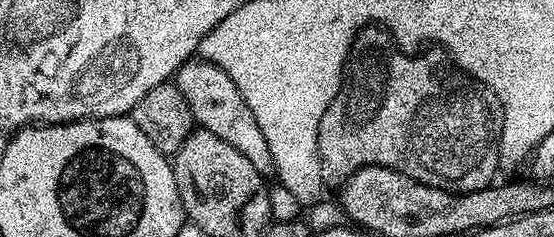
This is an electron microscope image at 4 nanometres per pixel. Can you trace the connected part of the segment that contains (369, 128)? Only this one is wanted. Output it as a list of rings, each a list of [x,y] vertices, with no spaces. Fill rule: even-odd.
[[[380,26],[362,28],[358,32],[349,47],[339,94],[331,106],[327,106],[323,122],[319,122],[317,145],[321,159],[321,179],[326,185],[344,185],[346,180],[367,166],[393,168],[421,184],[448,188],[451,192],[478,192],[490,187],[498,179],[497,172],[501,168],[501,131],[505,121],[499,98],[490,88],[476,82],[456,84],[449,80],[454,69],[446,53],[441,50],[425,51],[410,54],[398,48],[388,31]]]

